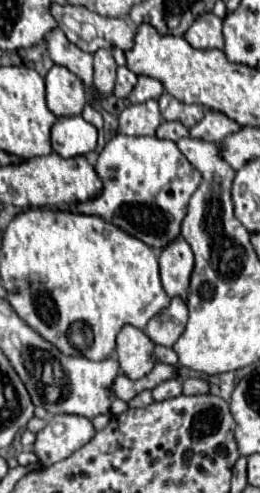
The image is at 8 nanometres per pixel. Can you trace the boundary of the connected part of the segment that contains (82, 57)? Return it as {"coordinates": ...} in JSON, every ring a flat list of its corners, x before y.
{"coordinates":[[51,29,45,35,47,53,53,59,53,63,67,67,71,73,75,73,87,87,91,85,93,75,93,55,87,51,81,51,77,45,73,45,61,29]]}

